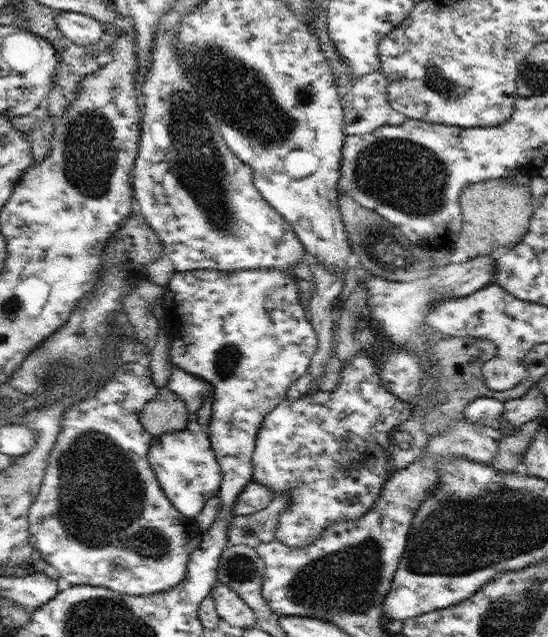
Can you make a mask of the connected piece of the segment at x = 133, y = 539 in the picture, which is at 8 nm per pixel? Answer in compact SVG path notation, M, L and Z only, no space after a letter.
M142 356L136 362L121 364L111 379L97 390L95 396L68 407L62 415L60 434L57 436L55 447L50 451L42 486L29 510L29 540L40 551L43 559L56 568L63 584L69 586L87 584L94 587L106 587L128 596L142 596L170 590L185 579L190 553L200 546L203 531L200 530L194 518L184 516L168 500L151 467L148 455L154 436L143 427L139 416L144 405L156 394L158 394L158 387L151 379L148 359Z

